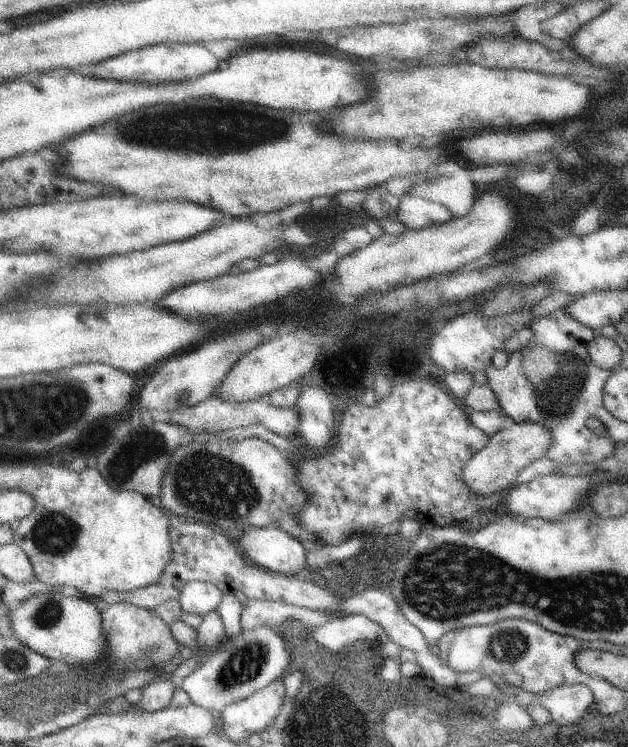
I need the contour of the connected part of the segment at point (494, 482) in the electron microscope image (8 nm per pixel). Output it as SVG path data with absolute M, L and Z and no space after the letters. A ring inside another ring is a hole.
M538 422L509 423L509 425L491 436L485 446L468 462L464 468L464 484L476 496L492 496L500 490L509 490L516 484L520 471L545 456L552 444L552 432Z

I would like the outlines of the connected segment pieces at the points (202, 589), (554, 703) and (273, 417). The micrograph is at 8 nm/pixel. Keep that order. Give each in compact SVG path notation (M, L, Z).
M188 581L179 596L183 612L204 616L216 611L224 598L221 588L206 581Z
M583 684L550 688L542 694L530 694L528 700L524 700L524 694L520 694L520 700L522 704L540 704L550 712L552 720L560 726L578 722L595 702L592 690Z
M216 394L209 396L206 400L190 406L190 408L182 407L177 410L168 412L170 416L170 424L176 426L184 426L190 430L219 433L225 430L234 430L246 428L256 424L264 425L274 434L288 437L298 431L300 424L300 414L298 408L276 408L274 404L268 404L264 399L242 402L224 402L222 398L218 398Z

